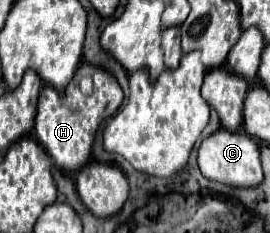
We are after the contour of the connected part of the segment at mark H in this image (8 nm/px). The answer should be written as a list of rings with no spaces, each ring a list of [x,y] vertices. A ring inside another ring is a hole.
[[[82,64],[64,92],[58,92],[52,86],[44,86],[40,92],[38,114],[34,124],[40,146],[50,154],[58,168],[80,170],[90,160],[90,150],[98,126],[102,124],[102,120],[106,120],[118,110],[122,98],[122,88],[114,74],[92,64]]]

